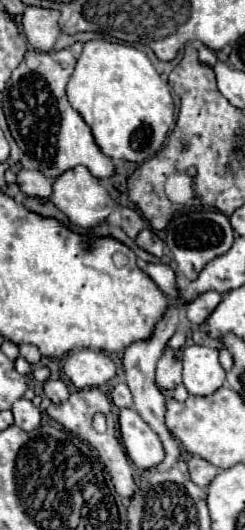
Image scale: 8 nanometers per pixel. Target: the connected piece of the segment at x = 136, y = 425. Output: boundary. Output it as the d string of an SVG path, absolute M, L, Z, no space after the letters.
M133 408L119 412L119 430L127 456L139 470L155 468L165 460L165 450L159 436Z

